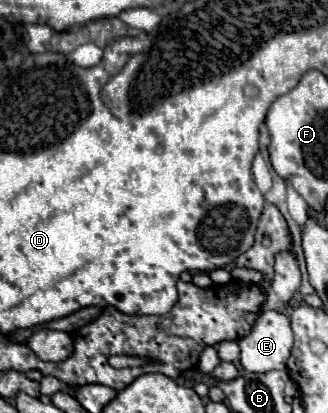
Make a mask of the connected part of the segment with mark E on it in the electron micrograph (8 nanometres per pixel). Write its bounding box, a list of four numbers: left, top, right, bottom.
[238,311,294,373]

